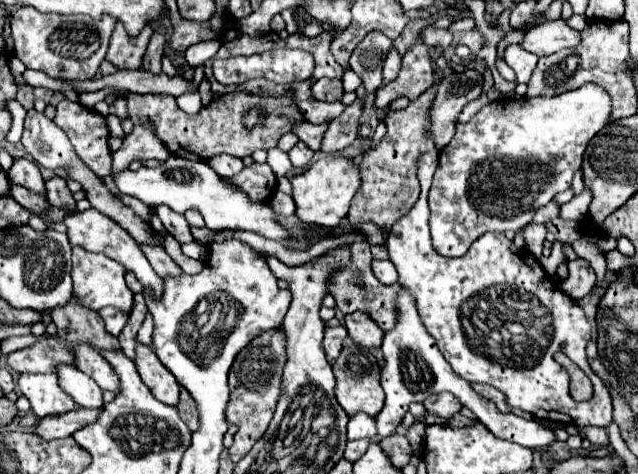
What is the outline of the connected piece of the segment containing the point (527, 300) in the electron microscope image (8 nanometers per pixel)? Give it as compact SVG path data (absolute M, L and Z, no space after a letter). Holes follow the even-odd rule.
M429 150L429 152L425 152L425 154L417 160L417 178L419 178L419 182L421 182L421 194L419 194L419 200L417 200L417 204L413 206L413 210L411 210L407 216L403 216L401 220L397 220L397 222L393 224L391 234L389 234L389 238L387 238L387 250L389 250L389 260L395 264L395 268L397 268L397 272L399 272L399 282L413 294L413 298L415 298L415 302L417 302L419 316L421 316L421 320L423 320L427 332L435 338L439 352L441 352L443 358L449 362L449 366L453 368L453 372L457 372L457 376L461 376L463 380L467 380L467 382L483 382L483 384L489 384L489 386L501 390L501 392L505 394L505 398L507 398L507 404L509 404L511 408L519 408L519 410L529 412L529 414L533 414L533 416L537 416L537 418L541 418L541 420L555 420L555 422L575 424L575 426L607 426L607 424L611 424L611 412L613 412L613 408L611 408L609 390L605 388L605 384L601 382L601 378L591 370L591 366L589 366L589 362L587 362L587 356L585 356L585 346L587 346L587 342L589 342L589 338L591 338L591 326L589 326L589 322L587 322L587 318L585 318L585 312L581 310L581 306L579 306L571 296L567 296L557 284L551 282L551 276L543 270L543 266L537 262L537 258L535 258L529 250L517 248L511 240L505 238L504 233L496 231L484 233L472 243L469 252L467 252L465 256L461 256L461 258L443 258L443 256L439 256L439 254L433 250L433 246L431 246L431 236L429 236L429 206L427 206L427 194L429 194L429 188L431 188L433 174L435 174L435 170L437 170L437 160L439 160L439 150ZM555 352L567 354L567 356L589 376L589 380L593 382L593 398L591 398L591 400L587 400L587 402L575 402L575 400L571 398L571 394L569 394L569 376L567 376L567 370L565 370L561 364L557 364L557 362L553 360Z

